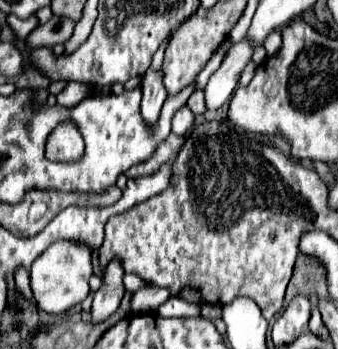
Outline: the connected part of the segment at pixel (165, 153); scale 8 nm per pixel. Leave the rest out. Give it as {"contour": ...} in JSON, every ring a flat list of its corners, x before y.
{"contour":[[169,133,169,137,159,145,159,149,155,149,155,153,147,161,131,167,125,175,127,177,143,177,143,175,157,173,163,163,171,161,179,153,179,149,183,147,183,141,185,141,185,137,175,135,175,133]]}

